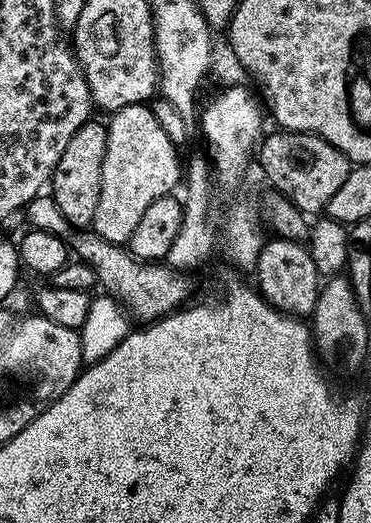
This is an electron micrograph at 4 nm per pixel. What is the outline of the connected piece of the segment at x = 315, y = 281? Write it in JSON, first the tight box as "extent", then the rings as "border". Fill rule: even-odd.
{"extent":[254,236,321,319],"border":[[[276,236],[273,240],[264,240],[259,261],[254,269],[254,276],[259,276],[257,288],[271,306],[300,319],[314,314],[315,304],[319,298],[321,276],[310,257],[306,244],[298,240]]]}

